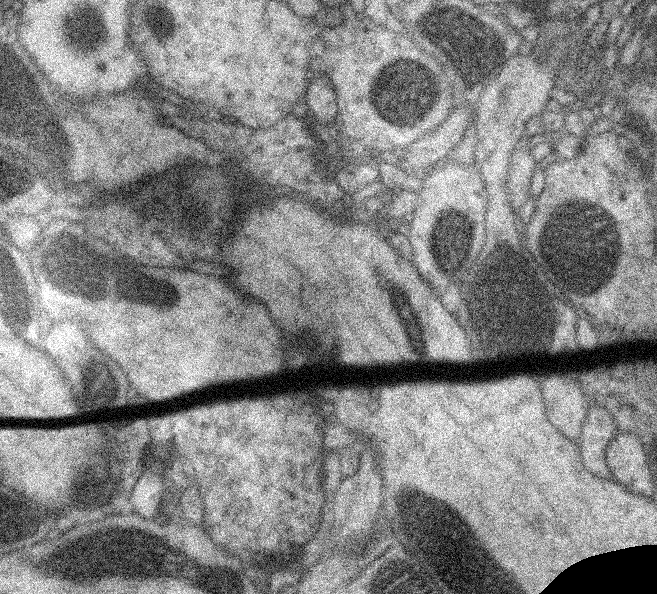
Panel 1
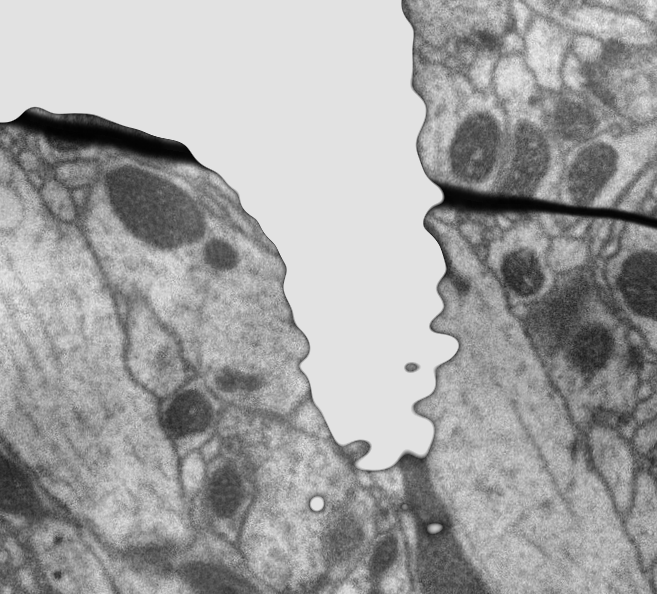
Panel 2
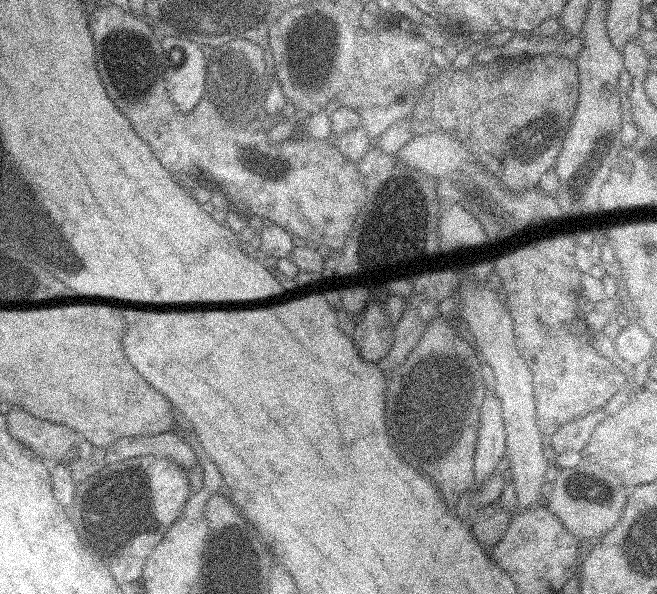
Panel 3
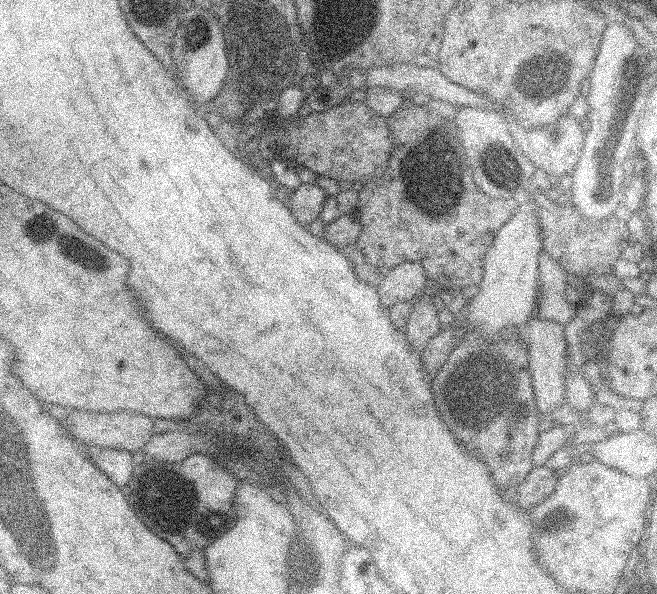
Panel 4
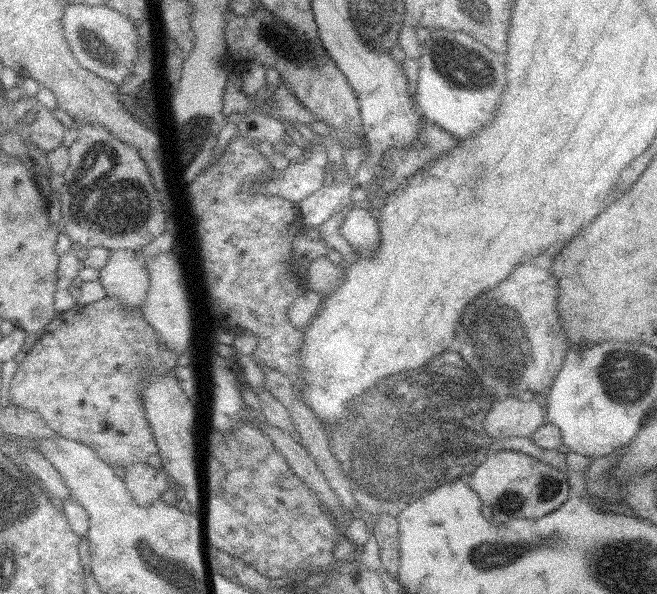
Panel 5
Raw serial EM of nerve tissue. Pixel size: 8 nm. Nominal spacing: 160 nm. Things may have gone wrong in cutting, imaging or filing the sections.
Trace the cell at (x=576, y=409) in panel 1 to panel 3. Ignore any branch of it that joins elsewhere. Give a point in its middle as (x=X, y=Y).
(x=491, y=447)

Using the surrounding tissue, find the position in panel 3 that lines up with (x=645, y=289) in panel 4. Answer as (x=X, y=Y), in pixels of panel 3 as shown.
(x=587, y=328)

